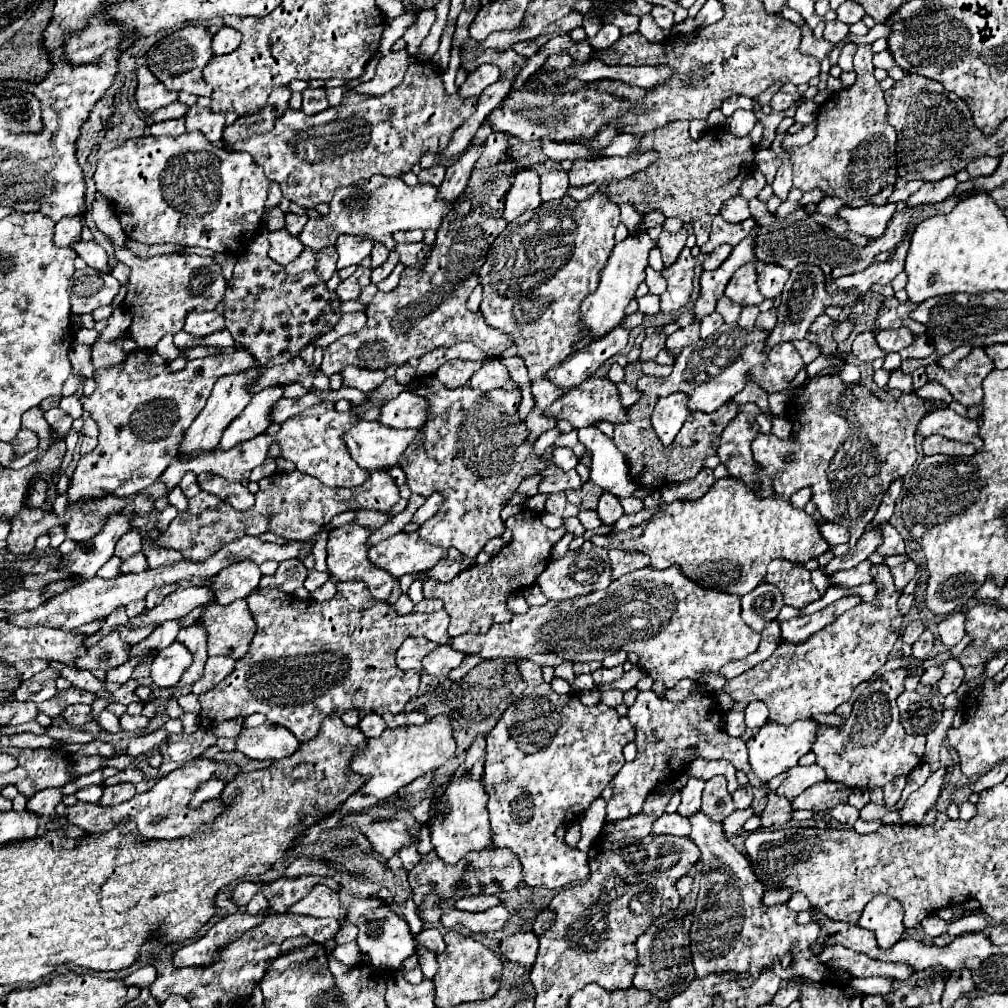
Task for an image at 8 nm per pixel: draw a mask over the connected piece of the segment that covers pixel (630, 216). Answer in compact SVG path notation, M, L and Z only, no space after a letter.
M618 204L620 212L622 212L622 222L628 226L630 232L638 230L638 222L640 222L640 214L630 206L630 204Z

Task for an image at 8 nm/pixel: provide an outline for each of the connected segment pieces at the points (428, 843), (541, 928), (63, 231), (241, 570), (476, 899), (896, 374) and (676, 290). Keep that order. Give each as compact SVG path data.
M424 824L422 830L420 830L420 834L418 834L418 846L420 846L420 856L424 856L424 854L428 854L428 852L434 850L432 840L430 840L430 828L428 828L428 824Z
M542 910L540 914L538 914L538 918L536 918L536 924L534 924L534 934L542 934L542 932L546 932L550 926L552 926L552 922L554 922L554 914L550 912L550 910Z
M62 218L56 224L54 232L54 244L56 246L72 246L74 242L80 240L80 230L82 230L82 218Z
M242 560L218 572L218 576L214 576L214 580L210 582L210 588L214 590L218 604L230 604L254 592L258 588L260 578L262 574L258 566L250 560Z
M466 896L456 902L456 908L466 910L466 912L482 912L482 910L494 908L498 904L500 904L498 896Z
M899 368L890 372L888 387L899 389L905 394L914 392L911 376L904 374Z
M684 248L678 260L670 268L662 268L660 274L668 282L666 292L660 296L660 310L662 314L676 314L680 312L692 294L692 278L694 278L694 258L690 248Z

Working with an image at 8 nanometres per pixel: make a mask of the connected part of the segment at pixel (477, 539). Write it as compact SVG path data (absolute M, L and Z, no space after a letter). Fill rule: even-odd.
M428 376L418 378L418 396L430 402L430 416L420 428L422 440L418 440L418 444L410 444L406 456L402 456L400 468L404 470L406 483L413 493L428 498L434 492L440 492L445 497L440 510L420 526L418 534L430 544L442 548L456 548L462 554L476 558L484 550L488 540L502 536L502 532L506 530L500 518L500 510L516 494L520 482L528 476L548 470L552 466L552 460L534 454L534 446L528 442L528 428L518 418L520 388L512 380L498 390L478 392L470 386L450 390L440 384L436 376Z

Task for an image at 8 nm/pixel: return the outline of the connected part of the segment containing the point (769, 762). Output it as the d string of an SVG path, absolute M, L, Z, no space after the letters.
M802 720L802 722L794 722L792 726L782 726L782 724L766 724L760 728L760 732L756 736L752 736L746 744L748 744L748 752L750 752L750 766L752 772L762 780L768 782L774 776L786 772L788 768L794 768L800 760L800 756L808 754L814 742L814 732L816 732L816 722L814 720Z

